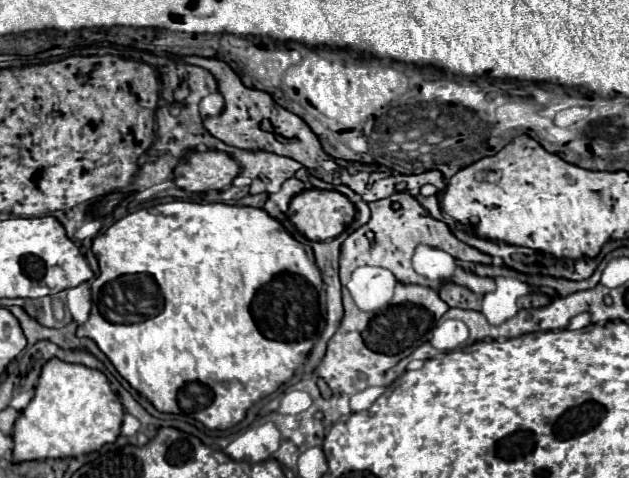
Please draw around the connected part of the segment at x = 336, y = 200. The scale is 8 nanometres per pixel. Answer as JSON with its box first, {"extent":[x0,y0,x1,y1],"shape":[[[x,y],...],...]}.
{"extent":[287,188,355,242],"shape":[[[311,188],[311,190],[303,190],[301,194],[297,194],[291,200],[287,216],[295,224],[295,228],[301,234],[305,234],[309,240],[323,242],[323,240],[339,236],[353,222],[355,206],[351,204],[351,200],[347,196],[343,196],[337,190],[317,190],[317,188]]]}

